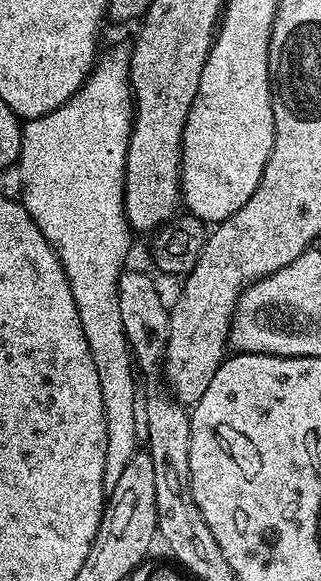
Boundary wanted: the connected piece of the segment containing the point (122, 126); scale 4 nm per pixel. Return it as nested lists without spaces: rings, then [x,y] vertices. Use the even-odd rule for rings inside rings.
[[[126,49],[111,50],[100,53],[96,64],[92,68],[91,73],[87,75],[83,82],[83,87],[73,95],[65,104],[61,104],[61,108],[57,108],[52,114],[46,114],[40,118],[28,118],[22,123],[23,139],[21,140],[21,152],[17,163],[17,171],[19,170],[19,182],[23,185],[23,195],[21,201],[24,208],[29,212],[29,216],[33,220],[33,224],[37,224],[37,228],[41,228],[41,236],[45,236],[45,240],[49,240],[49,244],[54,246],[55,253],[63,262],[63,271],[69,280],[69,288],[73,292],[73,300],[77,304],[77,316],[81,316],[81,332],[85,332],[85,340],[89,344],[89,352],[93,356],[93,364],[97,368],[97,380],[101,384],[101,400],[105,408],[105,432],[107,433],[107,443],[105,444],[105,480],[103,481],[104,495],[109,495],[113,492],[113,488],[117,488],[117,484],[125,467],[129,464],[129,460],[133,460],[133,456],[141,446],[141,414],[135,410],[135,378],[137,379],[137,370],[133,365],[131,357],[131,346],[127,342],[125,336],[125,324],[121,324],[121,308],[117,308],[117,284],[119,283],[119,275],[125,269],[123,257],[131,250],[131,237],[133,231],[127,225],[127,217],[123,211],[123,169],[125,168],[125,156],[127,155],[127,145],[129,144],[129,136],[131,135],[131,120],[133,117],[133,102],[131,92],[131,60]]]

